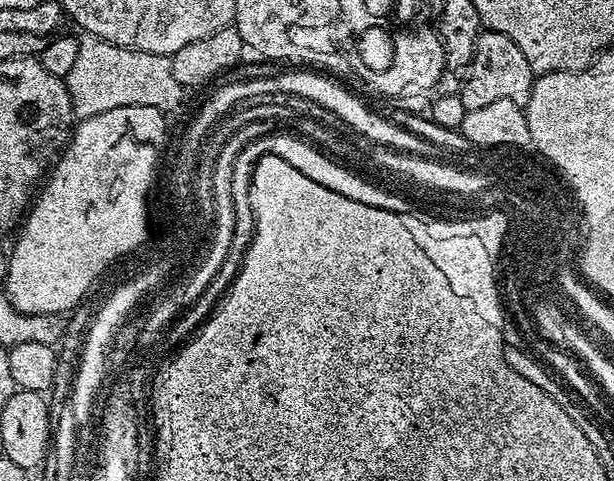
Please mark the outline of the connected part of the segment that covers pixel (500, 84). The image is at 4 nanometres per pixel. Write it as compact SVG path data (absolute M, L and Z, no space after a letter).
M482 30L477 35L477 53L467 69L467 75L469 81L459 89L466 112L479 110L482 106L500 100L510 100L523 106L529 101L535 79L533 67L527 62L527 58L523 58L523 50L519 50L519 46L515 46L515 42L507 38L507 34L488 30Z

